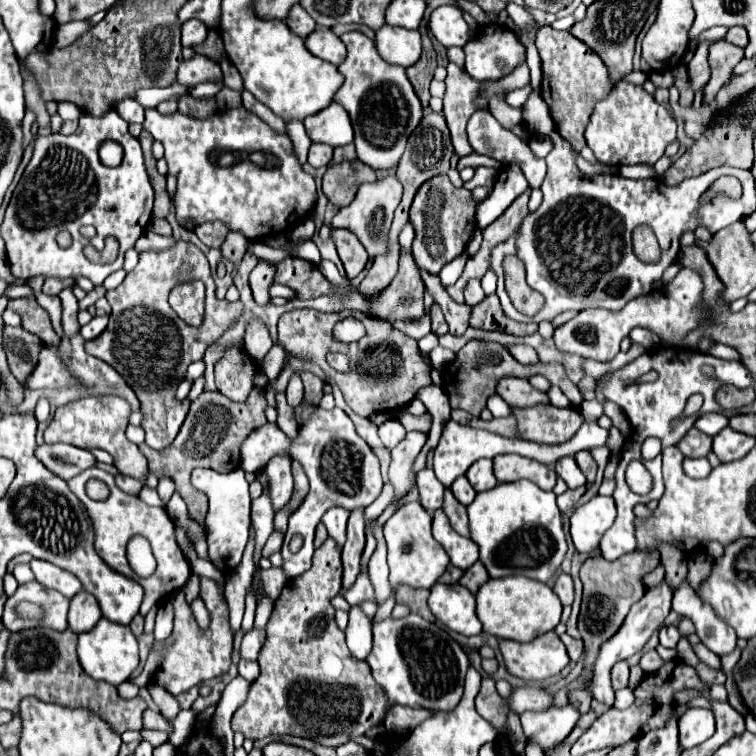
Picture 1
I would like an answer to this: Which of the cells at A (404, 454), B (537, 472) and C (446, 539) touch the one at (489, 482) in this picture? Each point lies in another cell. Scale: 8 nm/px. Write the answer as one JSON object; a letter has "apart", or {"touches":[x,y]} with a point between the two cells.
{"A":"apart","B":{"touches":[493,471]},"C":"apart"}

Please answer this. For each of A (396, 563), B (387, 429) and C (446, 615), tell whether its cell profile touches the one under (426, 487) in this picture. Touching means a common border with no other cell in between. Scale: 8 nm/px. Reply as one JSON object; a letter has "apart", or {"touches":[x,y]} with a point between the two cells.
{"A":{"touches":[424,508]},"B":"apart","C":"apart"}

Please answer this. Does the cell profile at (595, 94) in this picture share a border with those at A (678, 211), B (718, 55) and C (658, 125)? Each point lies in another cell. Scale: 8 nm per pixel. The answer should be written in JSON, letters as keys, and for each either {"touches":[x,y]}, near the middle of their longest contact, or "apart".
{"A":{"touches":[564,139]},"B":"apart","C":{"touches":[592,112]}}

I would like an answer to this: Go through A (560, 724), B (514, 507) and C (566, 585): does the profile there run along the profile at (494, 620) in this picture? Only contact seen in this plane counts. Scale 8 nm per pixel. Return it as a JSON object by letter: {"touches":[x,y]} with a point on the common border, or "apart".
{"A":"apart","B":{"touches":[520,575]},"C":{"touches":[556,594]}}

